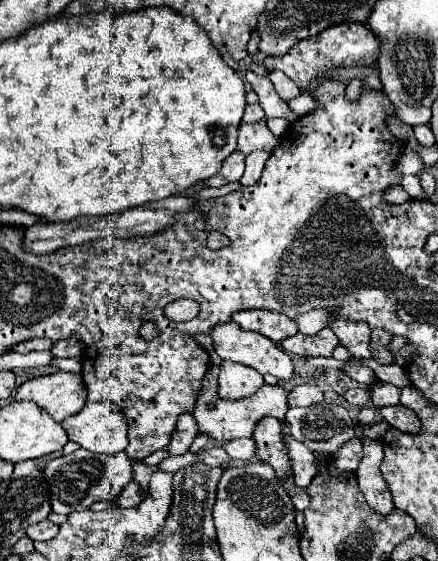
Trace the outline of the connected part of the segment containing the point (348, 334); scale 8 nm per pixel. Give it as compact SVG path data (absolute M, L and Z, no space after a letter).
M334 317L328 321L328 327L336 333L342 347L350 351L356 359L372 359L372 353L368 349L370 345L370 329L364 323L348 323L348 321L334 321Z

